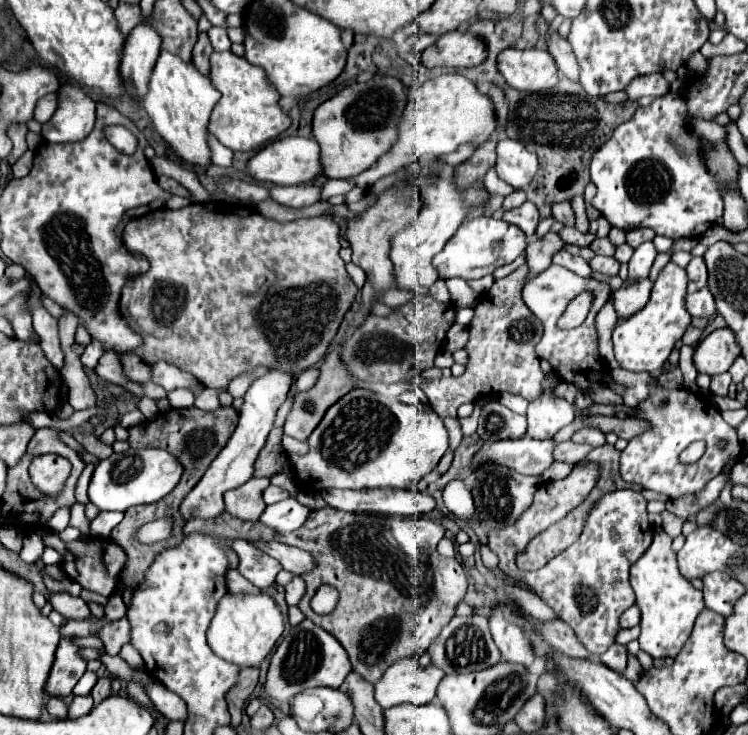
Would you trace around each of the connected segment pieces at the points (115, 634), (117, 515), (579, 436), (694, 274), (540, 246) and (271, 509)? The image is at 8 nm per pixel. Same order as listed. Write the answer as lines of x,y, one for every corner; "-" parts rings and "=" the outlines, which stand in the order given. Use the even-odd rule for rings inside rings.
126,618
112,620
104,624
104,628
98,632
98,636
104,642
104,650
108,654
118,654
124,644
130,642
130,624
=
100,512
92,522
90,522
90,534
94,538
108,538
112,528
122,522
124,514
122,512
=
582,428
578,430
574,436
572,436
574,442
584,442
584,444
590,444
590,446
604,446
606,440
604,440
604,434
598,430
598,428
=
692,258
690,264
686,266
686,272
688,272
688,292
696,292
706,286
708,274
706,274
704,258
=
548,232
542,240
534,240
526,246
526,266
528,266
528,276
526,282
530,282
532,276
538,276
550,266
550,258
554,252
558,252
564,246
564,242
558,238
558,234
=
286,498
282,502
276,502
272,506
266,506
264,514
260,516
260,522
274,528
276,532
294,532
298,530
306,518
310,516
310,510
294,498

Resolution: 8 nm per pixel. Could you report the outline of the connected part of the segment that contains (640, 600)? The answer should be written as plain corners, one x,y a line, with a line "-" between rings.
654,528
654,538
650,550
630,566
630,584
636,592
636,604
642,612
642,634
640,648
652,658
666,658
678,654
678,644
684,644
684,638
690,636
696,616
704,610
702,592
696,590
678,570
678,560
672,550
672,538
662,530

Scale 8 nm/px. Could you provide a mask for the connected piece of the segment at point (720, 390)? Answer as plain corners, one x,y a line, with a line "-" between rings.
724,372
720,376
712,376
712,382
710,382
710,394
712,396
726,396
728,394
728,386
730,386
730,374

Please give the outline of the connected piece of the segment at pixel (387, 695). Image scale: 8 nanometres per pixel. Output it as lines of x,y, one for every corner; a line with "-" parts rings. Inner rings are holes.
404,658
394,662
386,674
378,680
376,702
382,708
392,708
398,704
430,704
436,698
436,690
444,672
436,666
420,668
418,658

